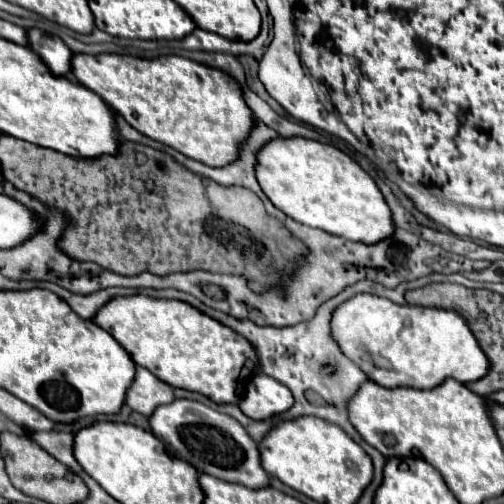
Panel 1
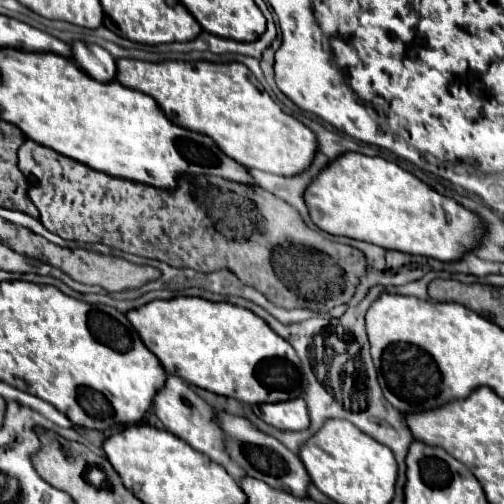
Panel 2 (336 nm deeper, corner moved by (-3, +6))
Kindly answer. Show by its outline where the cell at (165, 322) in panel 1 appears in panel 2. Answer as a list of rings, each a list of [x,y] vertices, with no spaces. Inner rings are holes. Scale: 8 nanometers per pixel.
[[[175,297],[131,309],[127,319],[165,371],[189,385],[233,397],[247,405],[277,403],[305,395],[305,379],[293,347],[261,317],[243,307],[199,297]]]

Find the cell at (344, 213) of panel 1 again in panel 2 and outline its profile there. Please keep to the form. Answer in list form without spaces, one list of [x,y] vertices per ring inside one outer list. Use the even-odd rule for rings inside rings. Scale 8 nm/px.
[[[353,151],[341,153],[327,163],[313,177],[303,199],[313,223],[321,231],[439,261],[457,261],[461,253],[469,253],[479,243],[483,233],[477,215],[457,201],[439,195],[413,173],[381,157],[367,157]]]

